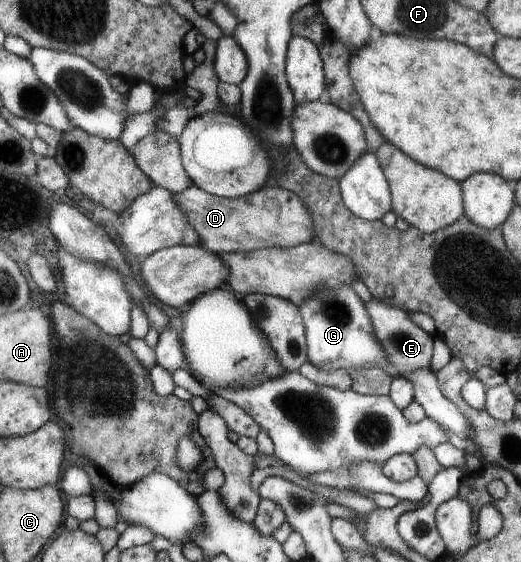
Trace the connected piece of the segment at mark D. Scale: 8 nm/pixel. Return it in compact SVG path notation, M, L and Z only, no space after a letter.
M192 184L172 197L200 238L197 246L210 253L219 255L226 252L247 252L268 246L289 248L315 239L315 226L312 225L307 206L295 193L279 189L279 185L275 189L260 188L248 196L221 198Z

